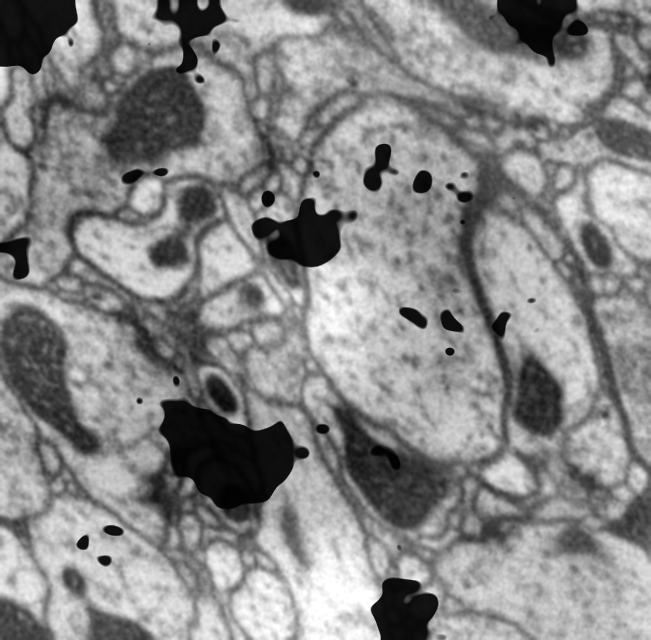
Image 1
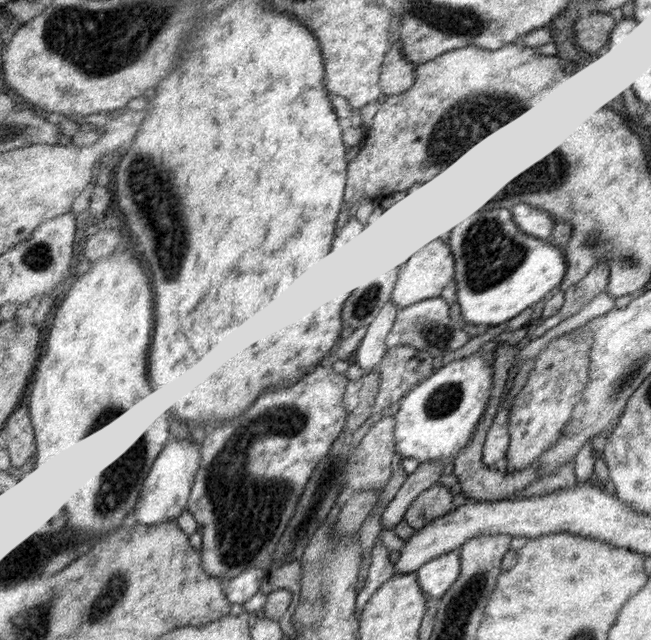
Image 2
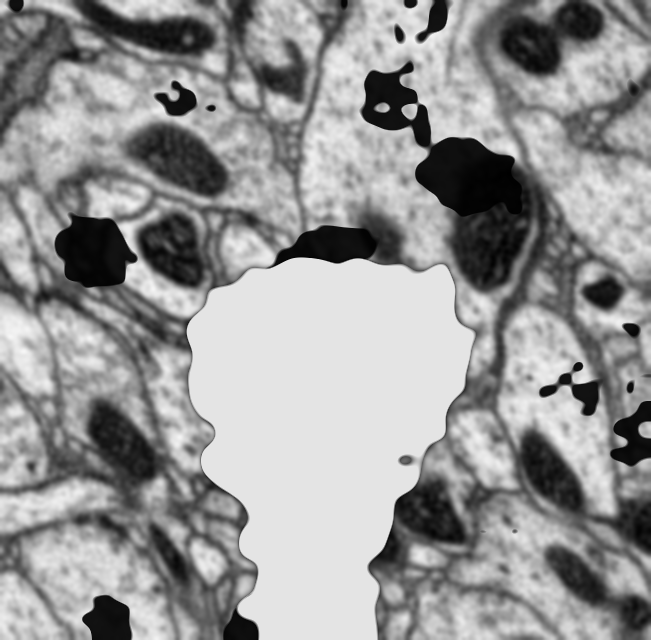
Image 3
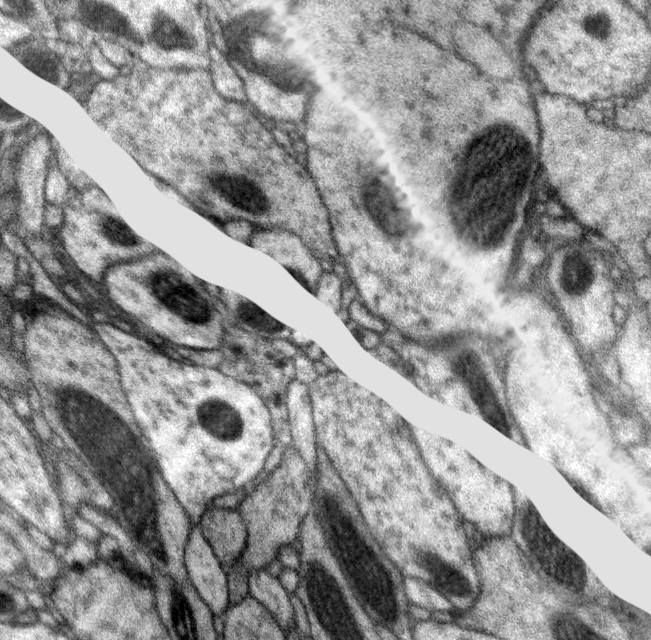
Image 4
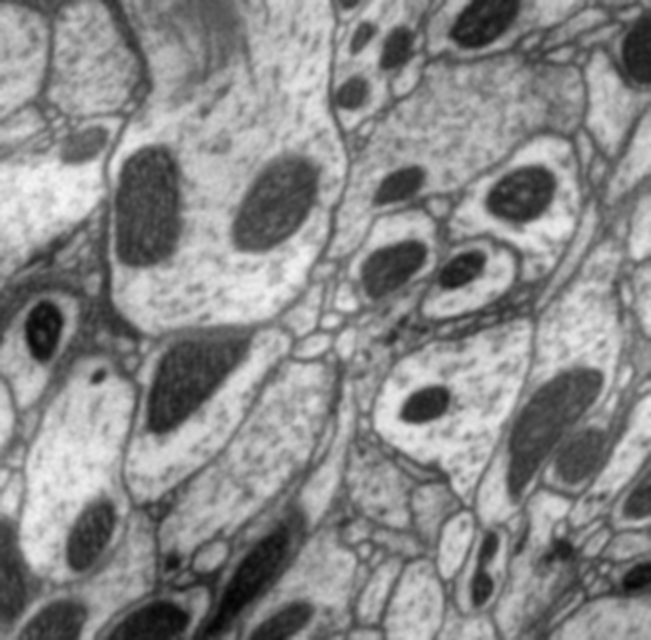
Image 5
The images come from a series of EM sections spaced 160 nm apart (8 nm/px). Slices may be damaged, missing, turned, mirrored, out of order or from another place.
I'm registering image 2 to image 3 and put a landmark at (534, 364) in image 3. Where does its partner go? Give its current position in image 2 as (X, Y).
(108, 358)

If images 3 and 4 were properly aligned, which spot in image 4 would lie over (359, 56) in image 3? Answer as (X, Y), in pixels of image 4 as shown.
(352, 30)

